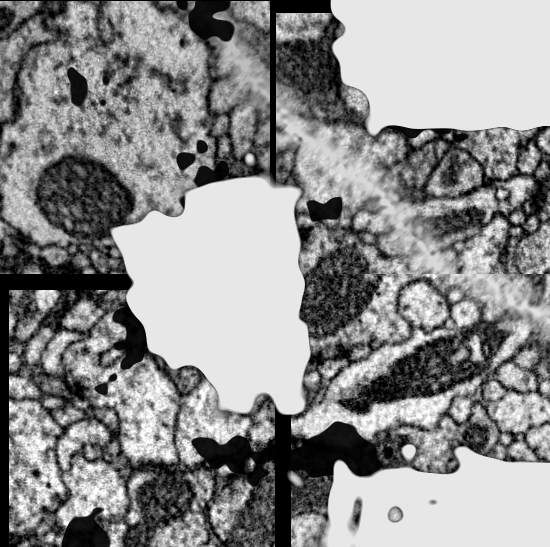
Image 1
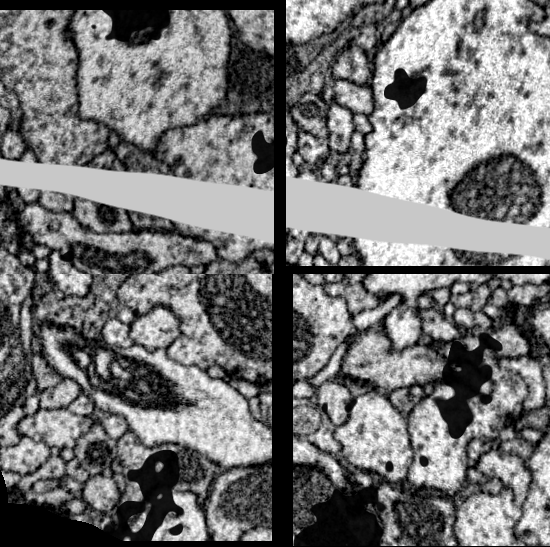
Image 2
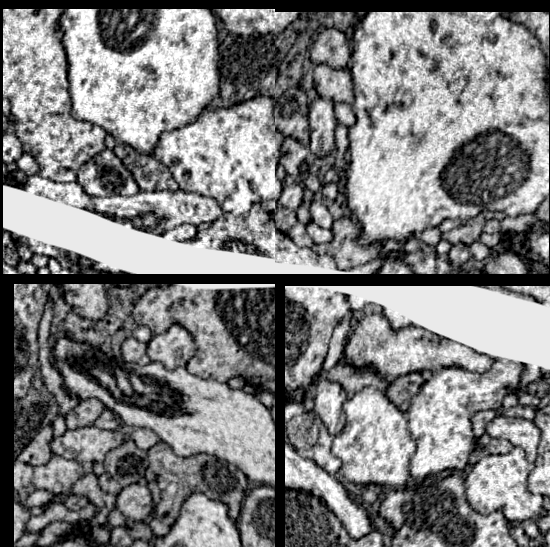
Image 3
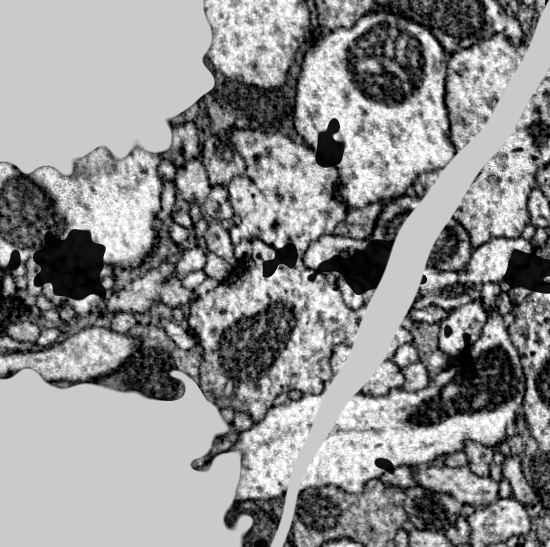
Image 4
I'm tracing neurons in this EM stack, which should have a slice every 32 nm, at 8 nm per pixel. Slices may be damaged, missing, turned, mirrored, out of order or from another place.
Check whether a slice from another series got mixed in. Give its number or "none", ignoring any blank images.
none

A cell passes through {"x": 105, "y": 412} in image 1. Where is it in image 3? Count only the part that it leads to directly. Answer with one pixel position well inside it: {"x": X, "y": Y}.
{"x": 480, "y": 419}

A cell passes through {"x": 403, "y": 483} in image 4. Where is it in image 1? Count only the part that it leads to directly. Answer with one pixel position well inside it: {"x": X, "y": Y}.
{"x": 461, "y": 410}

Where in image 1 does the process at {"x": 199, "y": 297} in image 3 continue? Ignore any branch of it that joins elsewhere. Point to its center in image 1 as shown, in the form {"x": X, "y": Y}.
{"x": 336, "y": 289}

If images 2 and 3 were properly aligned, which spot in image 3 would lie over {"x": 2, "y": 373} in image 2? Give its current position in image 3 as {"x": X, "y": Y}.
{"x": 25, "y": 396}

